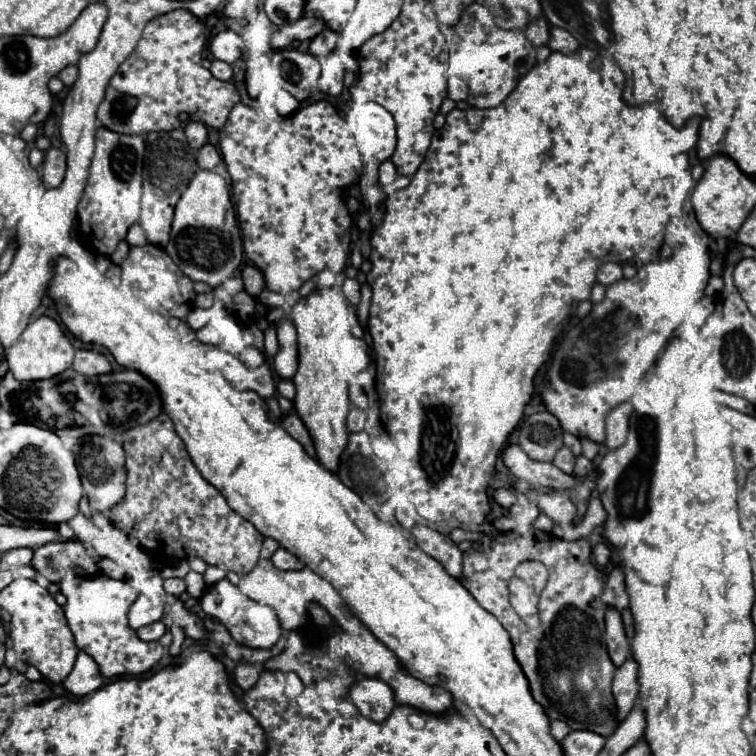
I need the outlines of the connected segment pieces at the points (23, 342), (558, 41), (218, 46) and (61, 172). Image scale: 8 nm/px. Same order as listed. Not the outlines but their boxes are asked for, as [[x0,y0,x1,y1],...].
[[6,317,74,381],[548,27,578,53],[210,29,242,65],[42,147,66,189]]

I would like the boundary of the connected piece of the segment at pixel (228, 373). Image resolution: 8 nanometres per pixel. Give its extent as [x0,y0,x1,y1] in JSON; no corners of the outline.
[208,349,276,397]

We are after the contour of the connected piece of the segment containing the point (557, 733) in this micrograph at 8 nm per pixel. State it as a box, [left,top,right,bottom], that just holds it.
[550,721,570,743]

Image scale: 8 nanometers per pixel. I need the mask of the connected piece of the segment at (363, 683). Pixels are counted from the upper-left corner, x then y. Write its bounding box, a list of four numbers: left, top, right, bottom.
[348,677,392,721]

